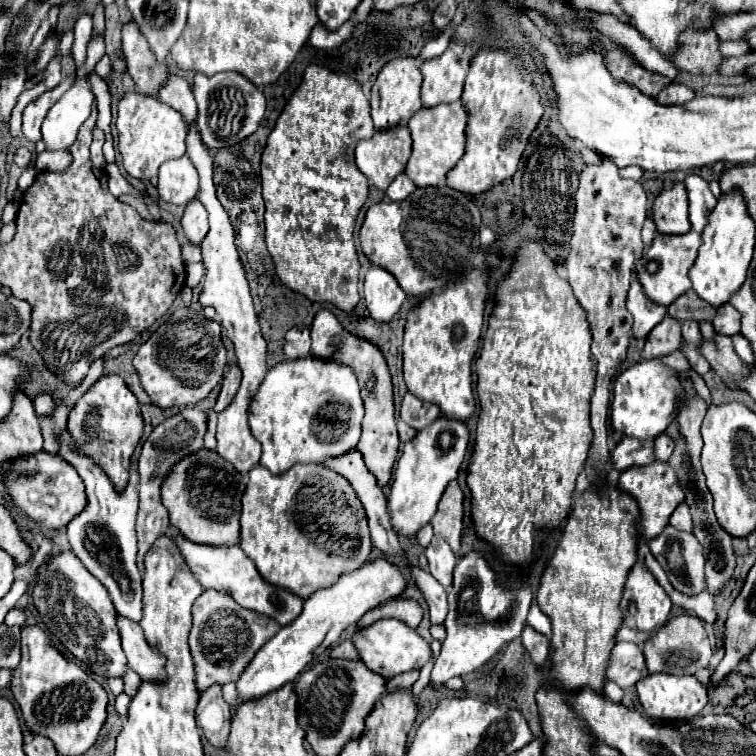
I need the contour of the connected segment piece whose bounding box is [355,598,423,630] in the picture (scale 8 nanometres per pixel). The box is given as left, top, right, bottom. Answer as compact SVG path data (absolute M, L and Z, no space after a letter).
M393 598L393 600L387 600L385 604L369 610L359 622L357 622L357 630L361 628L367 628L369 624L375 624L377 620L385 620L385 618L397 618L397 620L403 620L409 628L417 628L421 618L423 618L423 612L419 608L419 604L415 600L407 600L407 598Z

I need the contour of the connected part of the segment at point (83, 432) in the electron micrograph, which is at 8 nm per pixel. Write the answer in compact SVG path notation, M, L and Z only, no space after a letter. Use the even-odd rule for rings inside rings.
M117 374L101 376L73 406L67 426L73 438L77 438L77 446L81 446L85 454L93 454L93 458L97 458L97 464L105 470L117 490L123 490L129 480L131 454L143 436L139 402L137 396L127 388L125 380L121 380L121 376Z

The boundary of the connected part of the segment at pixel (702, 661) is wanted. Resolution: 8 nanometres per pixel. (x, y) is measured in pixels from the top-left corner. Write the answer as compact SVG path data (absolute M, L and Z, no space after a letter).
M681 616L669 620L657 634L653 634L643 644L643 654L649 674L665 672L665 674L683 676L683 674L695 674L699 668L707 668L713 652L701 620L697 616Z

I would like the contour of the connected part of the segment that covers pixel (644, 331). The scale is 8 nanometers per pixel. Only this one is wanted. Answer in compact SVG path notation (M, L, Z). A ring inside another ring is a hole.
M633 276L633 282L631 282L631 288L629 288L629 298L627 298L627 306L629 306L629 312L633 314L635 318L635 324L633 324L633 336L635 340L641 344L645 342L647 334L665 318L667 314L667 308L661 306L661 304L655 304L651 302L645 292L641 290L641 284L637 282L637 278Z

